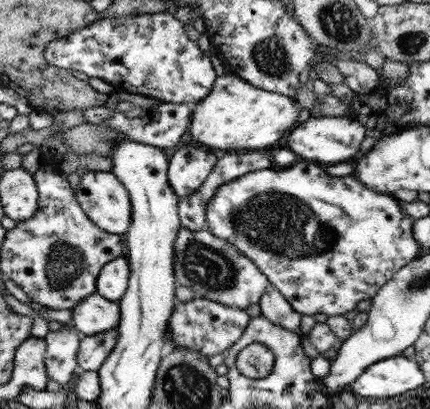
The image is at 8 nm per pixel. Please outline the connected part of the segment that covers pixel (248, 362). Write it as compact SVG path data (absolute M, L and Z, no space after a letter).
M252 343L239 352L236 366L245 377L254 380L270 377L274 367L274 353L263 344Z

